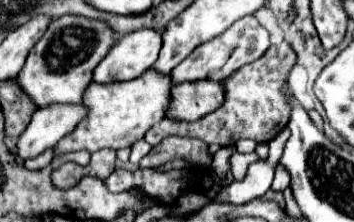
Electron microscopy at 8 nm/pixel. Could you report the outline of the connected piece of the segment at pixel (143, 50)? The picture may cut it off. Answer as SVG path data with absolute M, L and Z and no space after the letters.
M138 29L120 37L108 51L108 55L94 69L96 83L128 81L148 71L160 51L162 37L152 29Z

